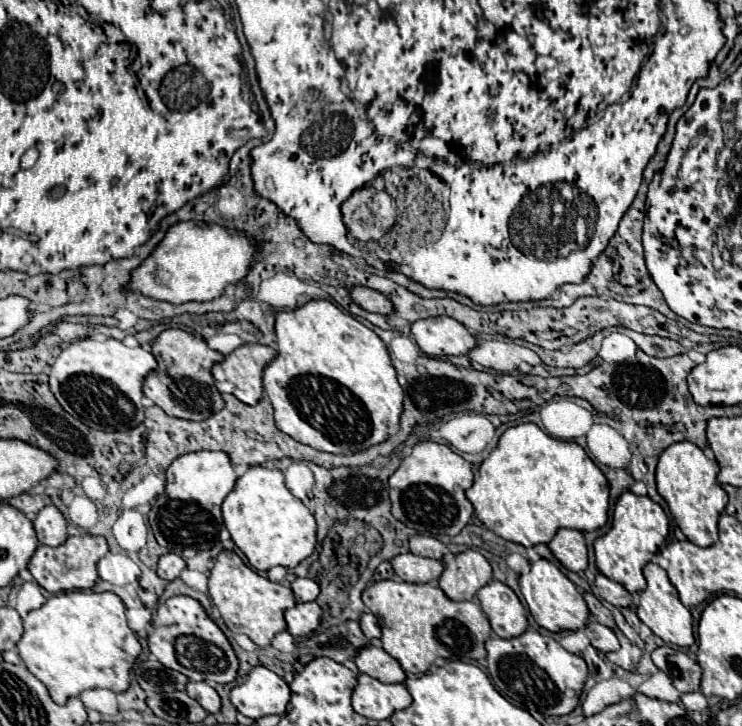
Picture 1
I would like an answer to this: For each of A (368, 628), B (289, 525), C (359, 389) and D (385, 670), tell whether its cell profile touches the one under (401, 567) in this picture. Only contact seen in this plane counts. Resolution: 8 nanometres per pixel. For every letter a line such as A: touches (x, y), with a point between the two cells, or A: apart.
A: apart
B: apart
C: apart
D: apart

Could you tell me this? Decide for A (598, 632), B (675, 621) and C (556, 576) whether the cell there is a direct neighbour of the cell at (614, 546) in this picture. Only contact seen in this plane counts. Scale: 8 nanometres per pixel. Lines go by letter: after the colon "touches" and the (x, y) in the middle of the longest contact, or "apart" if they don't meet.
A: apart
B: touches (644, 577)
C: apart

